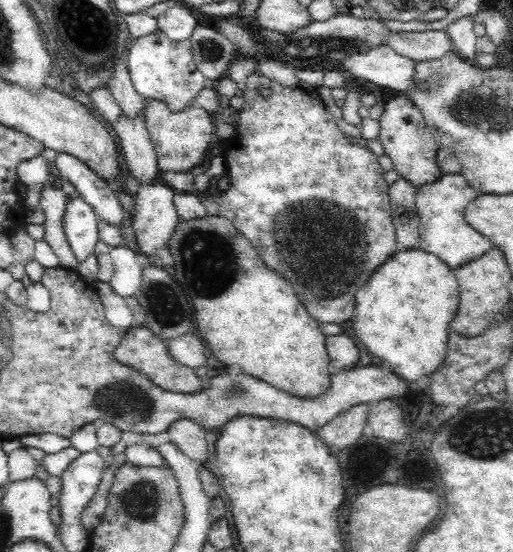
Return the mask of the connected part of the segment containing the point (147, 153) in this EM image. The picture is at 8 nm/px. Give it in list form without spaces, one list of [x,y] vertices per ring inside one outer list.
[[[144,109],[134,117],[120,113],[110,129],[116,136],[121,157],[124,157],[122,161],[128,167],[130,175],[134,175],[141,185],[154,183],[158,172],[157,153],[145,126]]]

